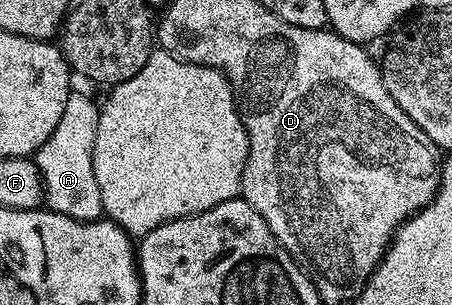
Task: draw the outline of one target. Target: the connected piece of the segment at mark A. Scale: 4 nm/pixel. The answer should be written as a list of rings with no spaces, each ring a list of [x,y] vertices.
[[[72,91],[65,99],[65,111],[61,111],[61,120],[53,127],[53,135],[33,154],[35,166],[41,171],[43,195],[46,208],[78,221],[98,221],[104,216],[101,203],[101,187],[97,187],[97,175],[93,175],[93,143],[97,143],[97,123],[100,106],[94,105],[85,94]]]

